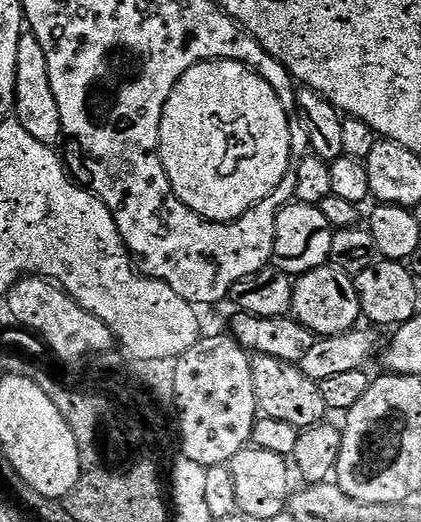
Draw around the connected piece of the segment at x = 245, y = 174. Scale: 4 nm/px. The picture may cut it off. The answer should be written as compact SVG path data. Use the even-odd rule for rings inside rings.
M209 59L206 63L193 65L177 81L173 93L169 93L169 101L165 101L165 109L161 117L161 133L159 134L159 156L161 165L165 165L165 173L173 185L173 193L177 193L179 200L193 213L197 213L202 219L212 219L215 223L234 223L250 207L256 207L265 197L281 185L283 178L292 170L293 152L291 150L291 115L281 105L279 94L255 71L250 71L244 63L238 63L232 59Z

